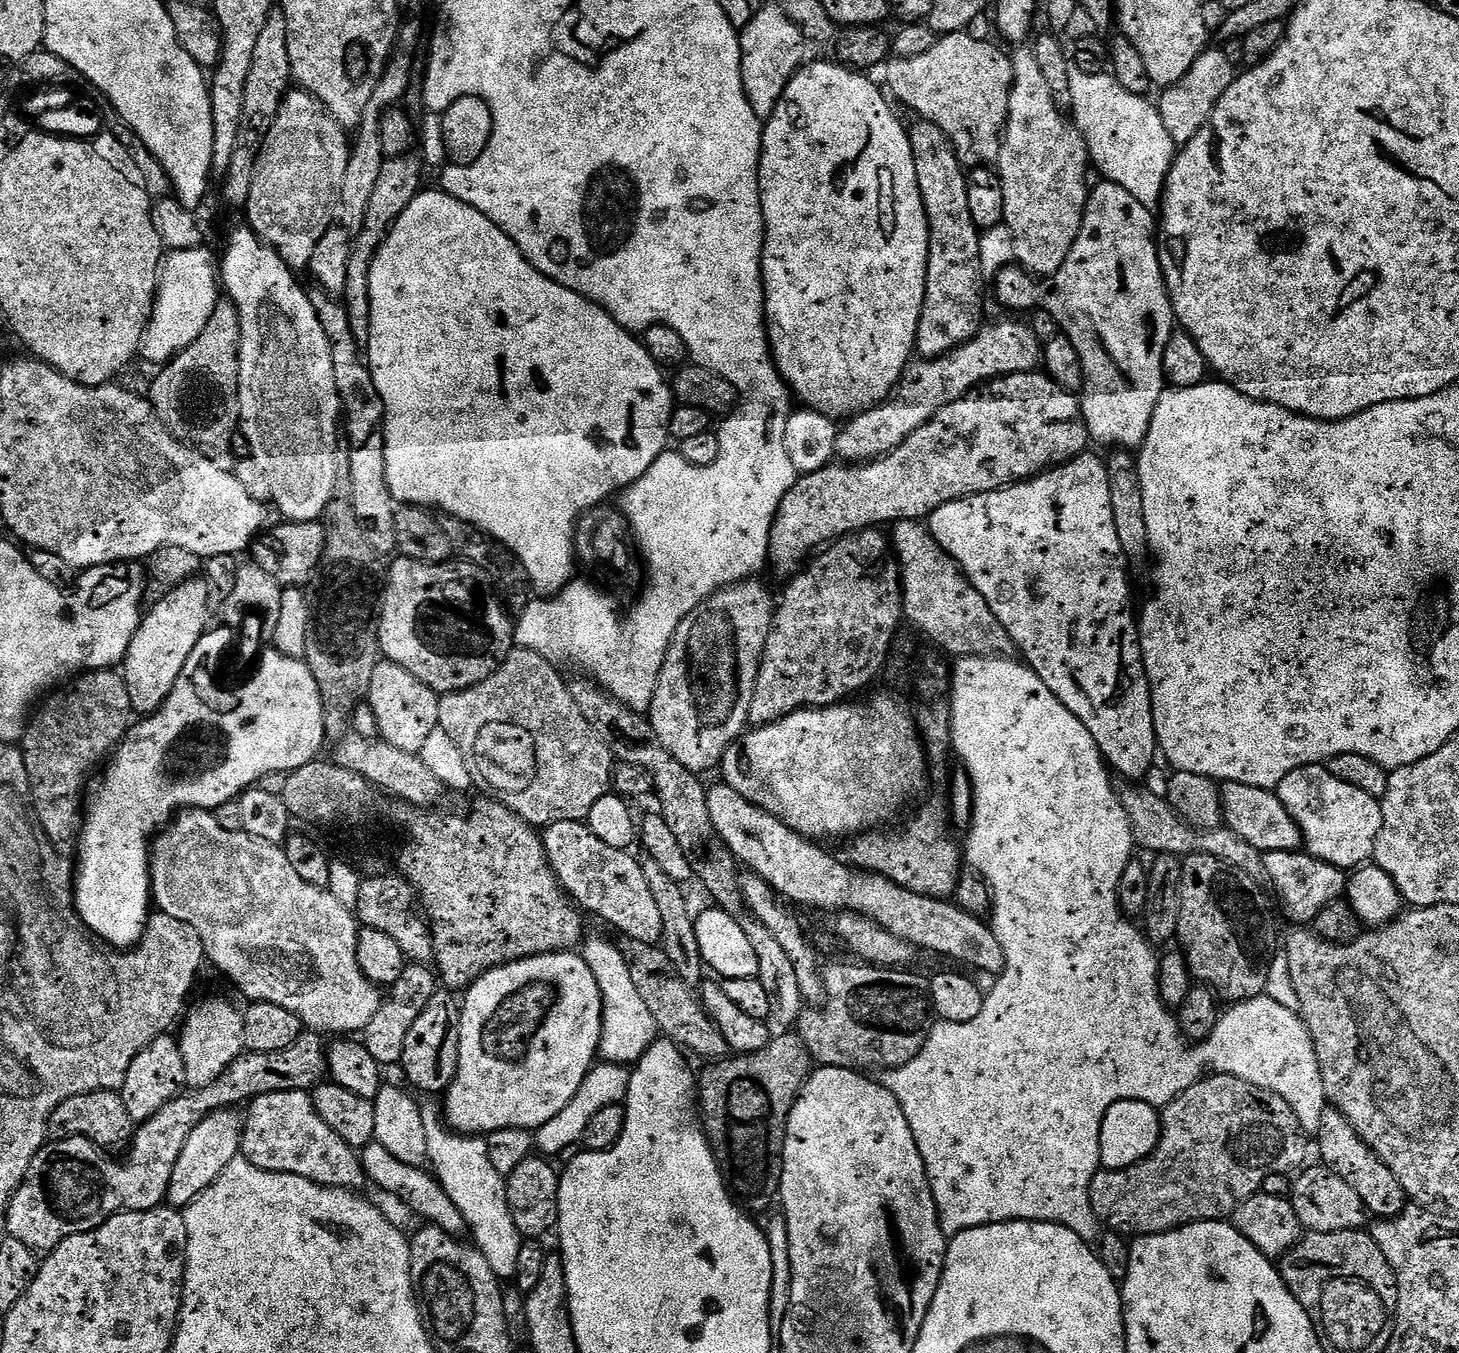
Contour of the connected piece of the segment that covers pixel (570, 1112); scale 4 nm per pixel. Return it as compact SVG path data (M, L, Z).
M600 1062L592 1067L582 1086L578 1086L578 1094L570 1098L570 1106L566 1106L566 1110L561 1110L559 1114L554 1114L554 1118L550 1118L550 1122L546 1122L535 1133L534 1140L539 1151L548 1158L553 1158L560 1152L561 1163L566 1166L573 1161L584 1150L580 1139L590 1118L594 1118L594 1114L598 1114L602 1106L624 1104L627 1101L629 1075L629 1069L623 1064Z

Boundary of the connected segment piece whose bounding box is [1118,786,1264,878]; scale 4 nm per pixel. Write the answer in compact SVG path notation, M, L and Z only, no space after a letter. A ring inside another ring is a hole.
M1124 786L1120 788L1118 795L1122 802L1122 810L1126 810L1126 818L1132 827L1132 839L1140 844L1151 854L1163 854L1165 856L1213 856L1246 874L1257 878L1264 876L1264 857L1250 842L1238 838L1234 830L1227 826L1221 826L1208 831L1200 831L1192 828L1181 813L1168 802L1165 797L1150 794L1143 786Z

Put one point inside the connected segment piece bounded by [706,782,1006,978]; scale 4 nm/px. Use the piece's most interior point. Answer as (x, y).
(798, 869)

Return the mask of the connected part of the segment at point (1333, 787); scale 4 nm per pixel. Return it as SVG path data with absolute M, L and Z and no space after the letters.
M1307 764L1305 768L1296 768L1290 774L1286 774L1286 778L1282 778L1282 782L1274 790L1279 796L1282 806L1286 806L1286 810L1290 810L1290 818L1294 818L1294 822L1300 828L1303 847L1309 856L1316 856L1322 862L1330 862L1334 866L1345 870L1355 870L1361 866L1367 865L1372 860L1374 854L1374 846L1378 842L1378 830L1382 830L1382 810L1380 809L1380 800L1372 797L1365 790L1359 789L1358 786L1352 786L1347 782L1342 782L1333 774L1330 774L1327 767L1318 764Z

